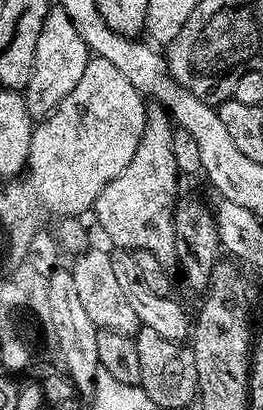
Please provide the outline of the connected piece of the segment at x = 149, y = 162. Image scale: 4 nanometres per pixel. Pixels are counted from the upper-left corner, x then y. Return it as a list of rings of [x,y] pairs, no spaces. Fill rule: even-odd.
[[[168,118],[146,122],[139,149],[135,149],[135,157],[131,157],[131,165],[127,165],[119,177],[105,184],[91,208],[92,214],[97,214],[102,233],[114,243],[114,248],[155,253],[155,257],[159,257],[159,261],[170,269],[177,267],[177,224],[173,197],[177,193],[179,179],[172,153],[173,133],[174,128]]]

